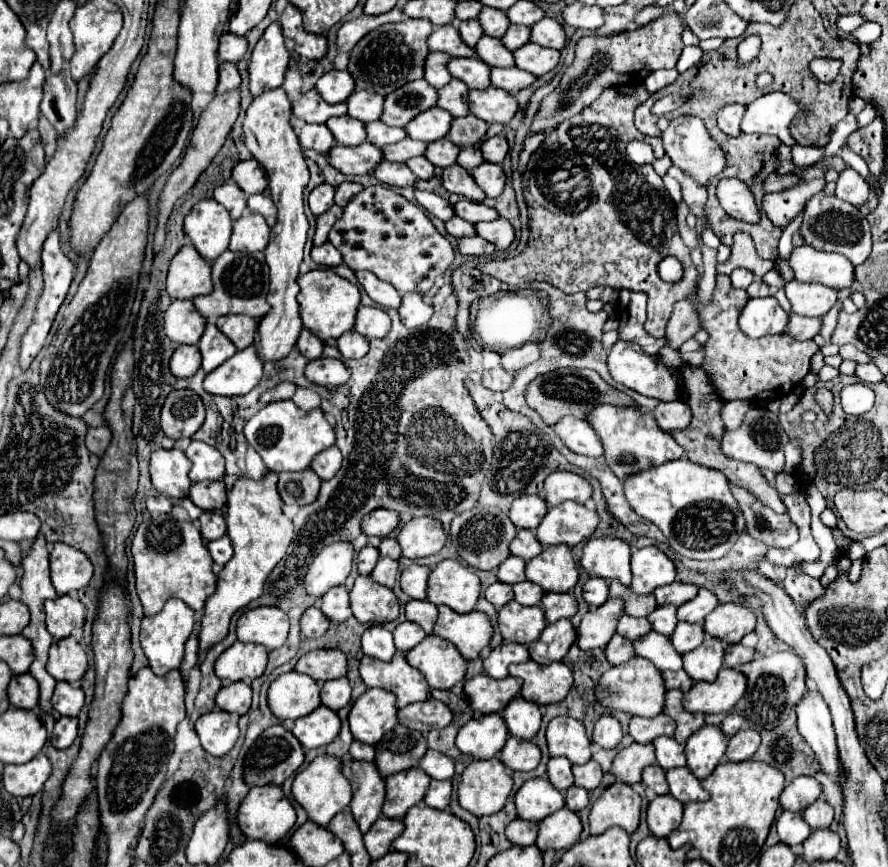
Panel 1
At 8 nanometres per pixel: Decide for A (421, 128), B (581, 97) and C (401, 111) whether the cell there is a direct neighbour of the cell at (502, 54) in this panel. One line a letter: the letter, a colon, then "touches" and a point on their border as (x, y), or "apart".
A: apart
B: apart
C: apart

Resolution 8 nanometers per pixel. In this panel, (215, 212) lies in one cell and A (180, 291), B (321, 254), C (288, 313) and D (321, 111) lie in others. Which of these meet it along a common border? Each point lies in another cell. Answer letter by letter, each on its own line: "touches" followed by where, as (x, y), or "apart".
A: touches (199, 252)
B: apart
C: apart
D: apart

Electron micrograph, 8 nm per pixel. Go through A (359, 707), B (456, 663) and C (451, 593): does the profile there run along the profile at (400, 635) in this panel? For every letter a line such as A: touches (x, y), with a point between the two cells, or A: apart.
A: apart
B: touches (416, 644)
C: apart

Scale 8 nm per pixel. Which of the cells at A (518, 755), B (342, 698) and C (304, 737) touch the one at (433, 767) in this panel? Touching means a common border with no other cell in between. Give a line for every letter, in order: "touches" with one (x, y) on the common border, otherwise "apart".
A: apart
B: apart
C: apart

